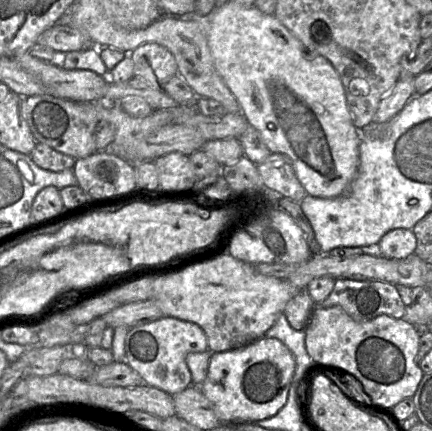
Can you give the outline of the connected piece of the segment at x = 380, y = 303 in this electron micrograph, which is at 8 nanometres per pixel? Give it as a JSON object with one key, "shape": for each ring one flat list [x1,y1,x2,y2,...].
{"shape":[[336,279,331,294,316,306,339,306,358,322,369,321,379,315,400,319,405,314,405,306,397,287,377,280]]}

